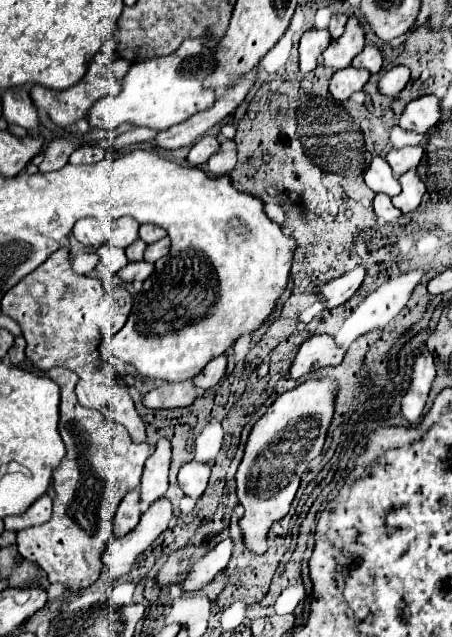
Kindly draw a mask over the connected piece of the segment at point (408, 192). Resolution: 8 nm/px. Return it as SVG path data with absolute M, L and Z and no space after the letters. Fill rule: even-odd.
M404 173L398 181L402 185L402 193L392 197L394 207L398 207L402 213L416 211L426 193L426 185L420 181L420 177L416 173Z

